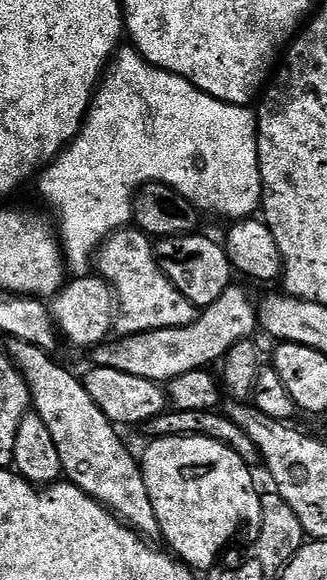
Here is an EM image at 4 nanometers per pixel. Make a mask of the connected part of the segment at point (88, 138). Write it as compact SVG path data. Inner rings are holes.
M120 47L111 63L107 65L96 87L95 98L91 102L91 109L87 112L87 118L84 120L82 128L79 129L74 140L51 161L50 165L42 169L41 175L38 177L38 180L40 179L39 192L43 195L44 202L51 204L52 210L55 211L54 219L57 221L57 235L65 253L66 271L75 278L88 275L89 266L91 264L92 267L93 257L98 253L104 239L112 232L118 232L120 228L124 227L123 215L125 217L128 215L129 205L132 203L135 193L145 184L169 186L204 213L215 211L219 216L235 216L231 218L254 217L260 211L263 199L263 183L259 173L259 151L257 150L258 137L257 116L250 107L221 102L217 98L205 94L201 89L193 87L185 78L167 72L164 68L153 66L141 53L136 52L134 47Z

